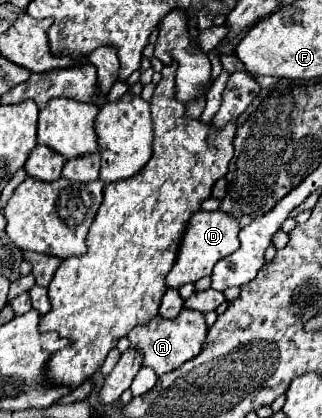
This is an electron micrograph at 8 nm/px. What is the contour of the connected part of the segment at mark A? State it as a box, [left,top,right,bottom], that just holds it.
[128,307,208,377]

